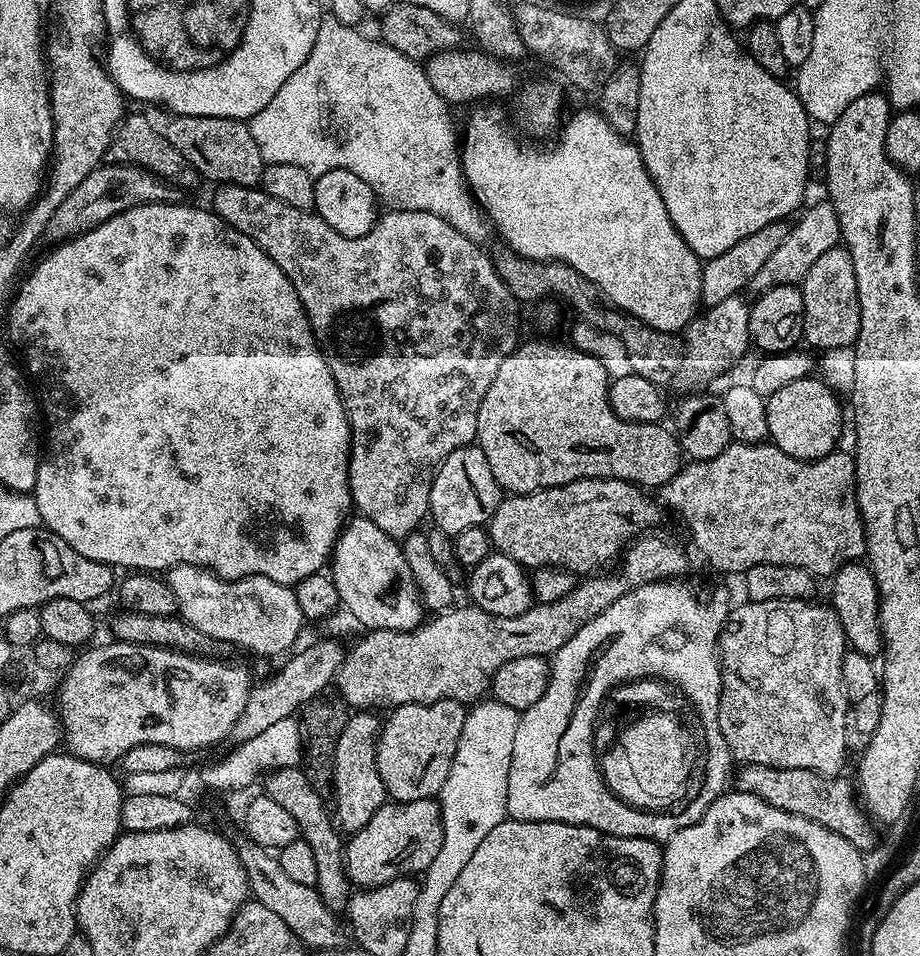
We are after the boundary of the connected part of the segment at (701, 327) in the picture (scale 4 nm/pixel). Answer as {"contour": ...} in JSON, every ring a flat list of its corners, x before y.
{"contour":[[743,295,739,296,731,296,730,298,726,298,726,302,718,302,717,304,705,307,703,311,695,316,692,319,692,323,688,325,686,329,686,335,688,335,688,348,686,344,686,355,683,357,682,360,682,368,683,371,686,373,688,371,688,376,692,380,708,380,711,376,720,376,723,374,724,371,727,370,728,367,731,366,732,363,735,362,736,359,739,358,740,355,743,354,747,348,750,348,750,341,748,339,748,335,750,334,750,318,748,317,748,309,750,307,749,301]]}

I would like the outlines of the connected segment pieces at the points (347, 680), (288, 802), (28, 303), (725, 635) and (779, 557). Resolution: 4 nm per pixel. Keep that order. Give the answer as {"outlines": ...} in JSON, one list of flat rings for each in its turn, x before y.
{"outlines":[[[640,534,640,535,637,535,635,537,635,539,633,539,631,541,631,543,629,543,627,545,627,547,625,547,623,549,622,559,619,561,619,563,617,563,615,565,615,567,613,567,611,570,608,570,608,571,613,570,613,572,608,572,608,573,605,574,605,576,596,576,596,575,600,575,600,574,588,574,588,575,585,575,583,577,583,579,581,579,577,584,575,584,572,587,572,589,570,590,570,594,566,594,565,596,563,596,562,598,558,598,554,602,546,602,545,604,533,603,531,608,527,608,522,614,518,614,517,616,495,616,494,614,490,614,486,610,482,610,481,608,478,608,478,607,475,607,475,606,467,606,468,608,459,608,459,606,453,606,453,607,449,608,447,612,442,612,442,613,433,615,431,617,432,621,430,621,431,619,429,619,427,622,421,622,420,625,418,625,418,627,411,628,410,631,408,631,408,632,399,632,398,630,382,630,381,628,377,628,375,630,369,631,367,634,364,634,364,637,362,637,361,640,358,641,357,644,353,646,353,648,349,647,347,649,346,655,344,657,344,661,342,662,342,666,336,672,336,678,335,678,335,681,334,681,335,691,338,693,340,699,343,700,344,703,348,705,349,709,352,709,352,710,381,710,380,708,384,708,383,710,391,710,391,709,394,709,394,708,399,708,401,704,433,704,434,702,438,702,439,700,458,700,458,701,461,701,461,702,476,702,476,701,479,701,481,699,481,697,483,697,485,695,485,693,487,693,489,691,489,688,490,688,490,685,491,685,491,682,492,682,492,675,494,674,494,670,498,670,498,666,502,666,506,662,514,662,514,658,526,658,527,656,542,656,542,657,545,657,545,658,551,657,553,654,556,653,557,650,559,650,559,648,561,648,565,644,565,642,567,640,570,639,570,637,573,636,573,634,575,632,577,632,577,630,579,630,579,628,584,626,586,624,586,622,588,622,590,620,590,618,596,618,598,616,598,614,602,614,602,610,606,610,606,606,614,606,614,602,618,602,618,598,622,598,630,590,634,590,635,588,641,588,642,586,646,586,647,584,658,584,658,583,661,583,661,582,671,581,673,578,683,577,683,576,680,576,680,575,682,575,683,572,686,571,687,568,688,568,688,556,687,556,686,553,684,553,683,546,680,545,679,542,676,541,676,540,667,540,667,538,664,537,664,536,652,536,652,535,656,535,656,534]],[[300,766,275,769,263,777,263,784,263,795,274,798,278,806,282,806,294,817,294,822,300,828,300,836,310,846,310,850,314,850,314,862,318,862,318,882,315,886,317,892,332,910,343,909,350,895,350,881,344,868,345,841,330,815,329,805,328,808,324,805,327,804,325,797,319,796,314,786,310,786,304,769]],[[187,202,134,206,134,210,126,210,114,218,94,226,89,232,82,232,79,236,73,236,70,240,49,247,52,249,32,269,29,267,26,275,19,281,6,308,8,336,12,339,13,345,11,344,11,347,18,353,19,363,22,365,27,379,34,385,39,411,42,413,43,419,44,416,48,419,48,449,43,449,40,457,34,499,43,527,47,528,49,532,58,534,58,538,62,538,62,542,66,542,66,546,70,546,78,554,82,554,82,558,110,564,113,569,128,568,124,570,164,574,169,568,179,564,189,564,190,566,207,568,208,571,215,572,217,576,227,580,240,579,246,575,265,575,266,578,272,578,274,582,295,586,300,580,313,576,315,572,321,571,329,563,332,548,336,545,340,531,353,511,354,505,348,485,348,451,352,449,352,431,348,425,340,391,330,374,330,366,326,366,326,358,320,352,316,335,312,333,308,316,304,312,302,302,298,298,290,278,286,278,286,274,282,274,282,270,278,270,278,262,271,260,254,241,246,238,246,234,234,230,234,226,230,226,222,218,218,218,215,212,207,207,204,208,191,208]],[[807,599,803,600,748,600,743,602,729,611,723,629,720,633,720,643,718,645,718,655,720,657,720,705,718,706,718,726,722,730,722,738,726,742,728,752,731,754,733,761,740,764,757,764,758,766,778,766,779,768,801,768,802,770,814,770,822,773,823,776,834,776,841,771,840,767,844,764,844,751,848,748,848,707,850,701,848,695,844,693,844,683,842,682,842,662,846,651,846,641,844,639,844,631,842,630,842,622,838,622,838,614,827,603,824,604,808,604]],[[733,442,728,445,726,450,722,450,722,454,718,454,718,458,685,463,677,476,670,478,670,482,662,485,658,495,661,496,659,499,665,505,668,503,684,519,684,524,688,527,688,536,692,539,697,554,716,572,743,574,759,564,781,564,782,566,794,566,806,570,814,578,820,578,820,576,832,578,835,577,839,568,847,564,857,563,866,552,864,520,860,517,860,507,856,497,856,457,851,451,837,450,831,452,828,456,824,456,821,460,799,460,798,458,790,458,790,454,778,450,776,445,771,442,761,442,759,444]]]}

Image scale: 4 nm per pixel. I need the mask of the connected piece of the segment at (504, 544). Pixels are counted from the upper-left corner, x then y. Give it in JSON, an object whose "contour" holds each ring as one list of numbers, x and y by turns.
{"contour":[[575,480,557,488,540,488,537,492,512,494,501,499,494,510,492,519,486,525,488,536,495,551,514,558,525,569,559,566,573,574,588,574,599,569,596,568,599,564,611,565,633,534,655,529,652,527,660,520,661,505,651,504,643,495,647,496,637,485,628,484,625,480]]}

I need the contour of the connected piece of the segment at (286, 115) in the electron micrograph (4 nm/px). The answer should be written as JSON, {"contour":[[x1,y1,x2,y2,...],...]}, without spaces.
{"contour":[[331,18,321,19,318,26,318,38,314,38,314,46,306,58,306,62,302,62,302,66,298,66,298,70,294,70,294,74,290,74,290,78,286,78,286,82,282,82,278,94,274,94,274,98,270,98,270,102,266,102,266,106,262,106,260,113,252,117,248,124,250,134,262,154,264,163,290,162,290,166,302,166,302,170,306,170,313,178,339,168,350,170,372,188,377,201,385,209,397,212,429,212,450,222,450,226,454,226,454,230,458,230,458,234,466,234,466,238,470,238,470,242,483,245,485,243,484,231,489,231,490,225,482,215,480,205,476,203,464,183,464,169,460,166,458,132,457,129,456,132,452,129,452,116,448,113,450,111,448,101,443,100,438,94,438,90,434,90,434,86,430,86,430,78,425,74,424,64,421,61,406,58,406,54,398,54,398,50,394,50,394,46,385,44,383,39,371,40,370,37,363,36,360,31,359,27,351,28]]}

